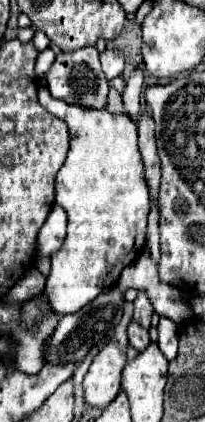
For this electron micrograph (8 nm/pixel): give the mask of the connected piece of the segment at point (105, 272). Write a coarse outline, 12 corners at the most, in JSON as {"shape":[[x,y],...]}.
{"shape":[[38,88],[70,130],[46,296],[78,312],[142,254],[138,120]]}

